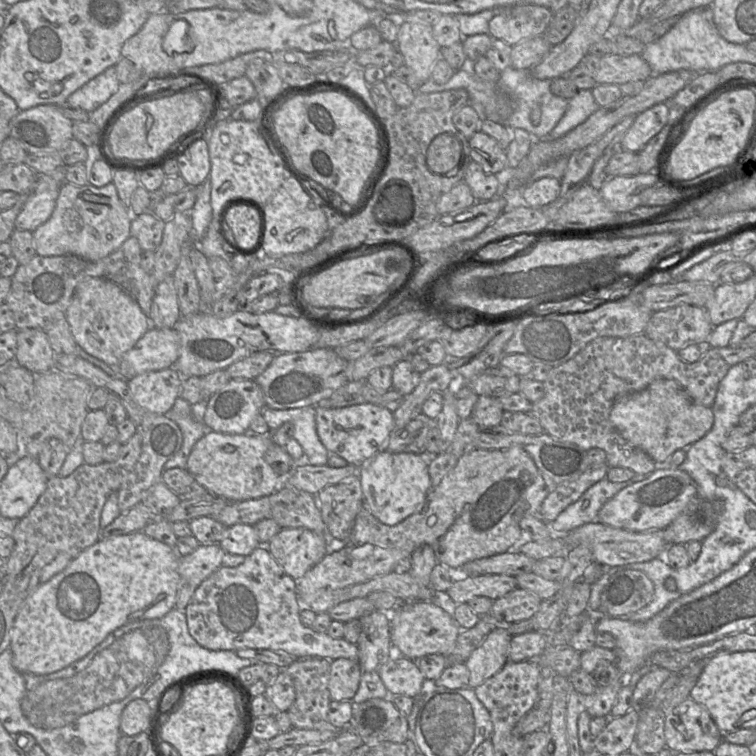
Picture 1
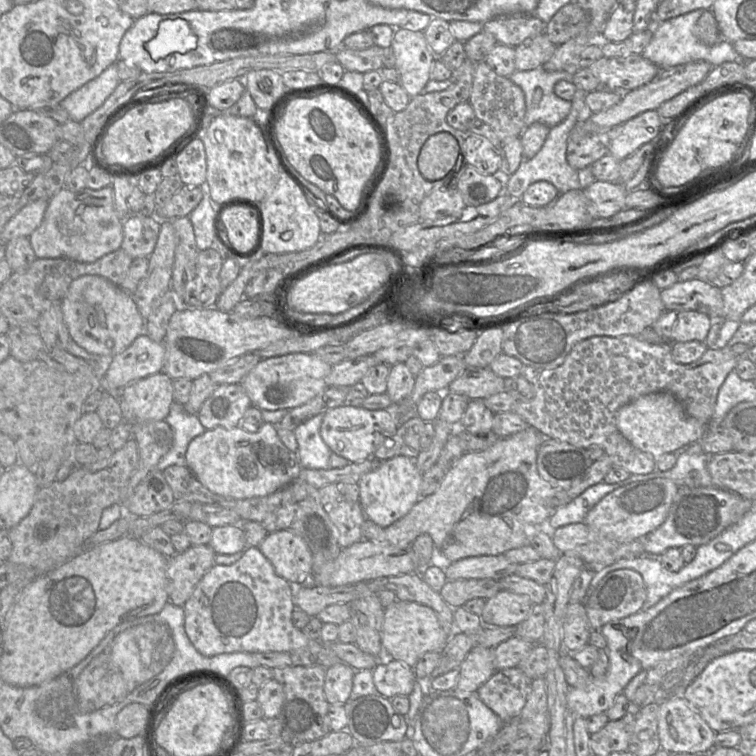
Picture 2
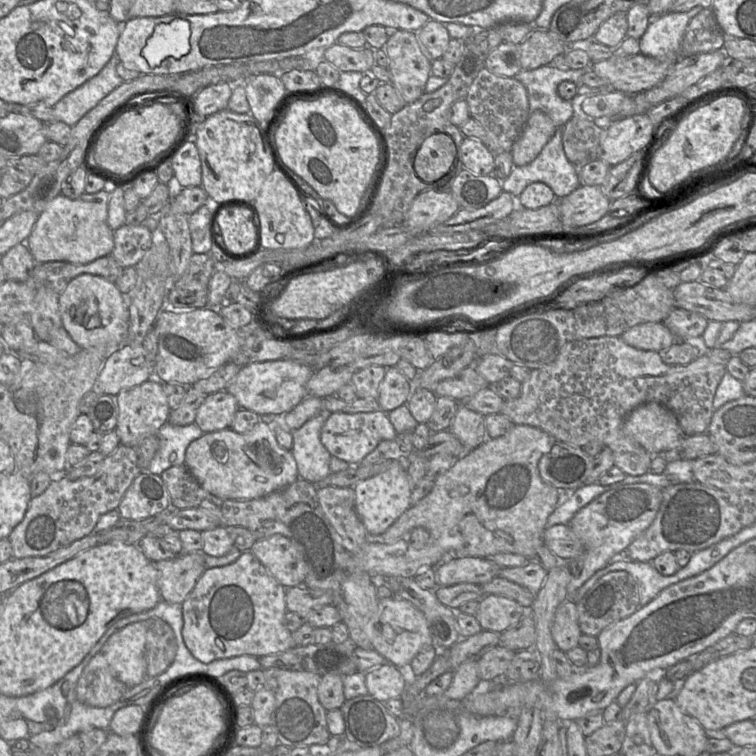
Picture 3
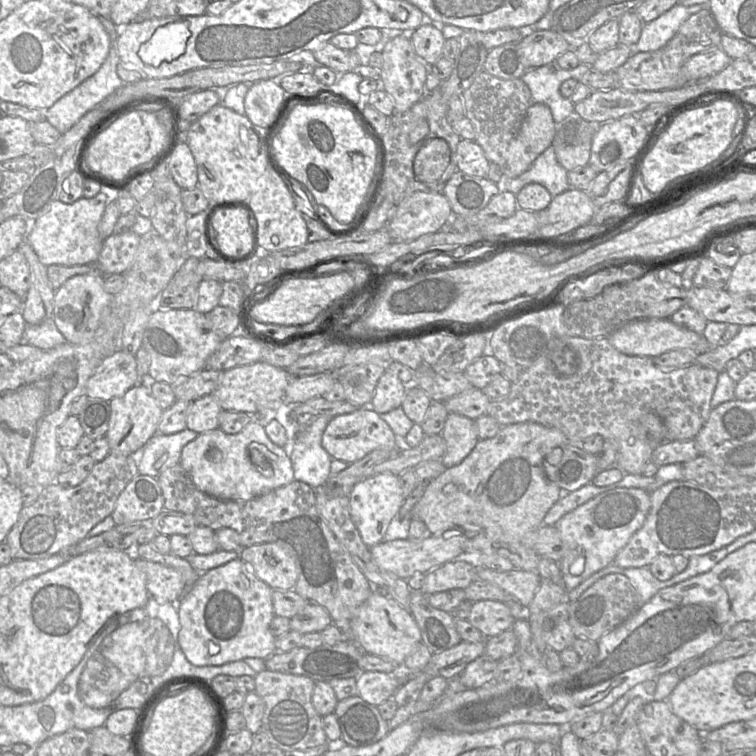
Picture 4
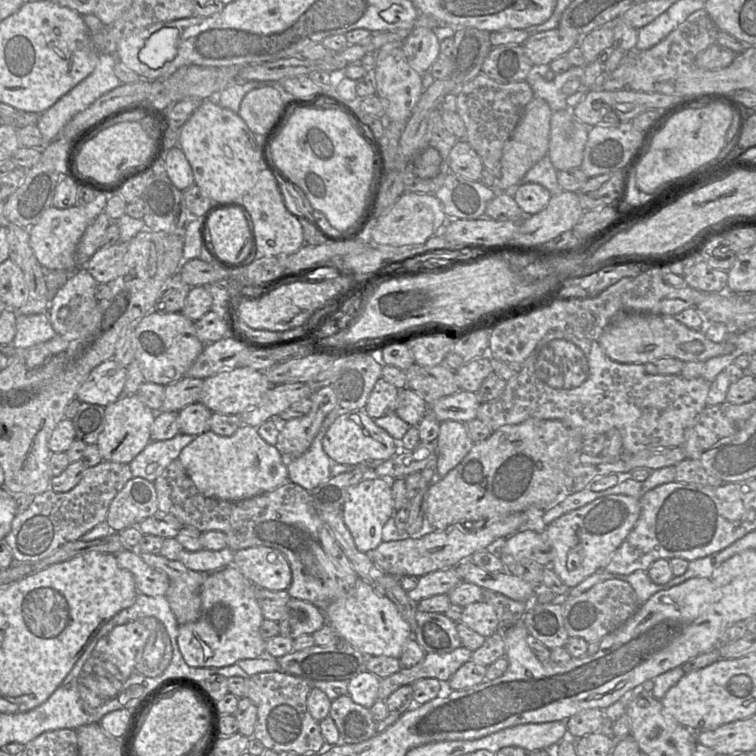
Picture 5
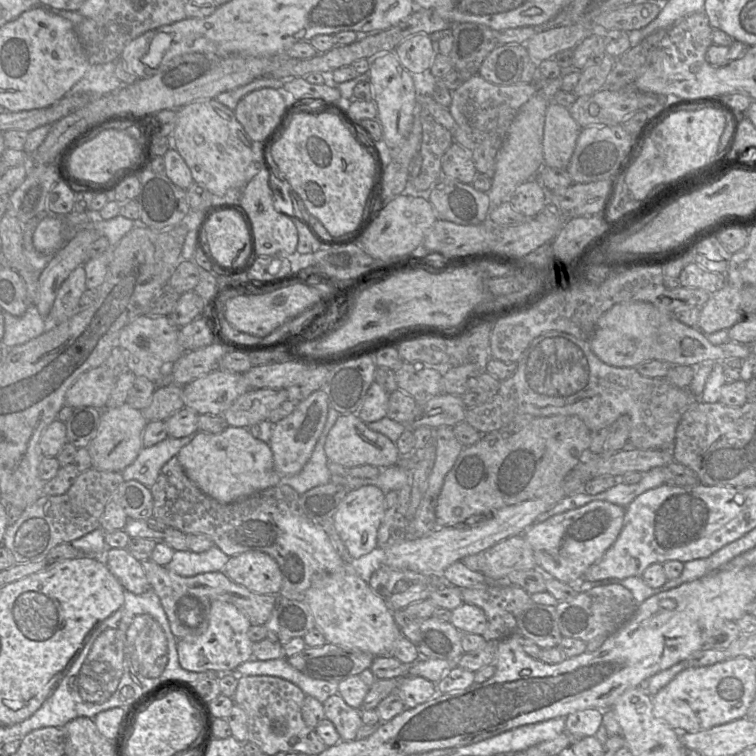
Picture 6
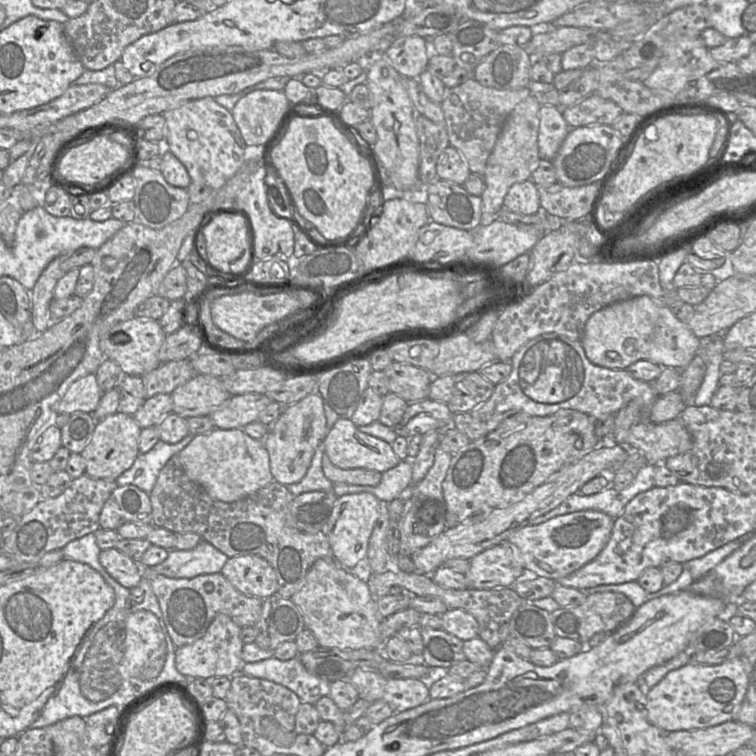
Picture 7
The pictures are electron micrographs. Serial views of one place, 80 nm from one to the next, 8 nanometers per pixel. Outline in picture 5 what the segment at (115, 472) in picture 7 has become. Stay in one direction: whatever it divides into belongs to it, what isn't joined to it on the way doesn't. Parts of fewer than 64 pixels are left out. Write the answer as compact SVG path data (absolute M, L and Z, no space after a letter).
M136 394L122 396L105 407L105 426L96 445L103 461L130 464L151 441L151 426L157 412L146 406Z

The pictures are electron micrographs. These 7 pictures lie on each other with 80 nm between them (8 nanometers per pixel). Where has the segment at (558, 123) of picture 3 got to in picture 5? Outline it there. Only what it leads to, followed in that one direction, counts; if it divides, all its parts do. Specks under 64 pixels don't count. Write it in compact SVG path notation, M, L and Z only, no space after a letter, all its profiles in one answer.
M572 66L566 72L556 75L553 80L548 81L543 76L542 69L531 71L525 81L531 86L534 97L545 100L550 106L552 112L567 109L566 95L562 92L564 83L573 78L581 78L584 74L584 68Z

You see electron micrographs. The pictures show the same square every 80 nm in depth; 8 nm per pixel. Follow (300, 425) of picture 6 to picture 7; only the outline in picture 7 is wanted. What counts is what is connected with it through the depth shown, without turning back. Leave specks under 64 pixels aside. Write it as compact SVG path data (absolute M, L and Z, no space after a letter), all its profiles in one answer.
M313 392L285 407L280 417L270 426L263 441L269 453L270 470L274 480L283 485L300 482L311 465L316 448L326 436L324 399L318 392Z

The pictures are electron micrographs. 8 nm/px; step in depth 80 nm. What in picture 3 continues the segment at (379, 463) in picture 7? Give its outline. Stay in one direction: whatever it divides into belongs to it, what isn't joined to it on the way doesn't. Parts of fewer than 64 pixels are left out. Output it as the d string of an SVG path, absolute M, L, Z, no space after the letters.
M380 409L373 412L345 413L333 412L321 431L321 442L329 451L331 456L343 460L350 465L357 465L370 454L380 442L393 440L396 430L391 423L388 414Z

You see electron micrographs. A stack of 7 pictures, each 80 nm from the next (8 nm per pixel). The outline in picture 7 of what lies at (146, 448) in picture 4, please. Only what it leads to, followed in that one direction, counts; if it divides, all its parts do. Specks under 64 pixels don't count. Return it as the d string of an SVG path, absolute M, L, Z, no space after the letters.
M189 433L181 441L173 444L158 441L150 451L140 453L133 465L115 480L117 486L131 484L150 494L167 461L184 449L195 436Z

